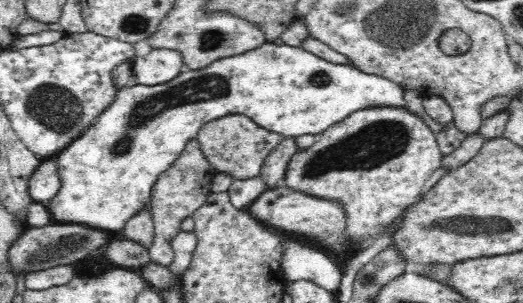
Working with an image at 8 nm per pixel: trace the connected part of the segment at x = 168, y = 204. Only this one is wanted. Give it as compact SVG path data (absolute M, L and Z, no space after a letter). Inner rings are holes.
M193 137L187 141L181 155L173 161L173 165L167 169L152 188L150 207L154 223L154 237L149 247L150 258L153 263L171 267L174 259L174 247L172 239L182 232L181 222L192 215L206 201L211 194L210 184L217 171L208 163L205 154L202 152L198 138Z

